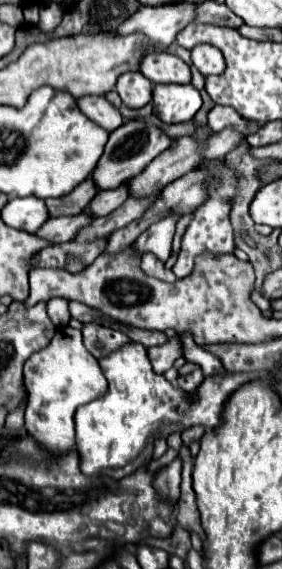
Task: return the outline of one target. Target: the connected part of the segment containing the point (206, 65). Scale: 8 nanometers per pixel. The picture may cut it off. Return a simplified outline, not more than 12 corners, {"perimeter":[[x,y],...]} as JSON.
{"perimeter":[[210,44],[192,50],[192,64],[202,76],[222,74],[224,56]]}

